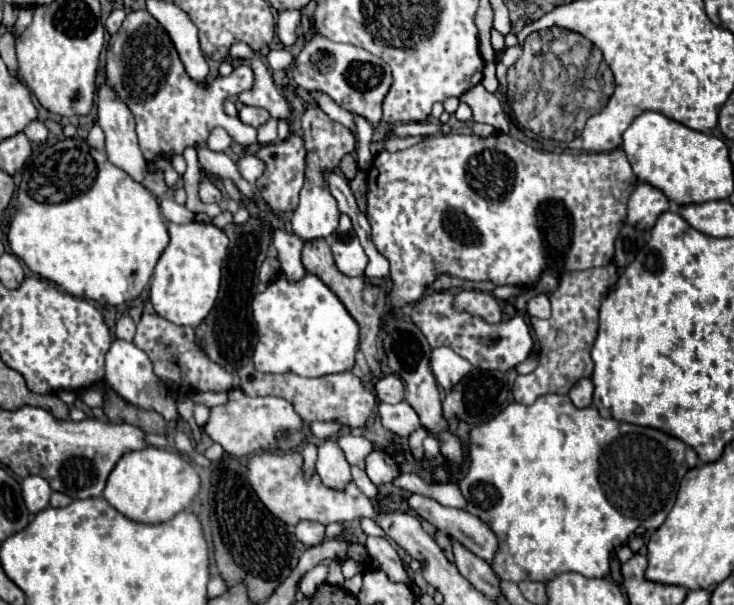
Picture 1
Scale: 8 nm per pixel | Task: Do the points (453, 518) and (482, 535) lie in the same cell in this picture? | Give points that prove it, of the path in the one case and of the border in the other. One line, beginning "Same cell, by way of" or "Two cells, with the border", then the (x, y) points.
Same cell, by way of (468, 526)

